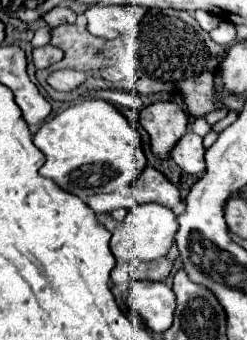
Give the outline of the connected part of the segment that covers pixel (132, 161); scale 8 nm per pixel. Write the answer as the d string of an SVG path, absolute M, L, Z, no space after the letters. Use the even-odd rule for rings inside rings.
M84 99L46 121L34 135L34 145L46 157L40 173L82 199L96 193L124 193L146 167L140 133L114 105L102 99Z

